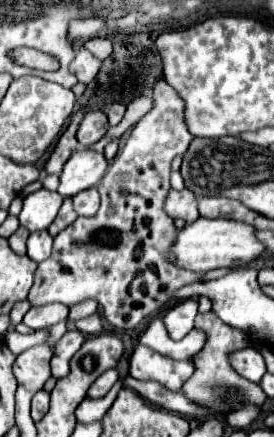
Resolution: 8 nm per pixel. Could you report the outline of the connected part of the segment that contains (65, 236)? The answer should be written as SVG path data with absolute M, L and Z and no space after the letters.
M165 80L157 82L151 112L133 126L115 162L109 164L97 184L97 190L103 190L99 212L91 218L77 218L61 230L55 236L53 254L39 264L35 284L27 296L31 306L53 302L75 306L85 300L95 300L111 326L131 330L145 316L167 304L177 288L199 282L201 274L179 270L167 264L165 258L177 232L173 218L163 212L163 200L169 190L169 166L193 140L185 122L183 104Z

